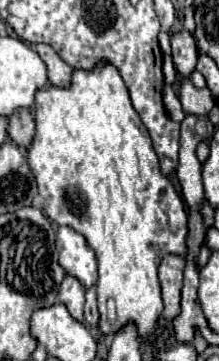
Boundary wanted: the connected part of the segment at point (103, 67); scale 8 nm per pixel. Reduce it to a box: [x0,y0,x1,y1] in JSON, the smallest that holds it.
[27,63,189,341]

